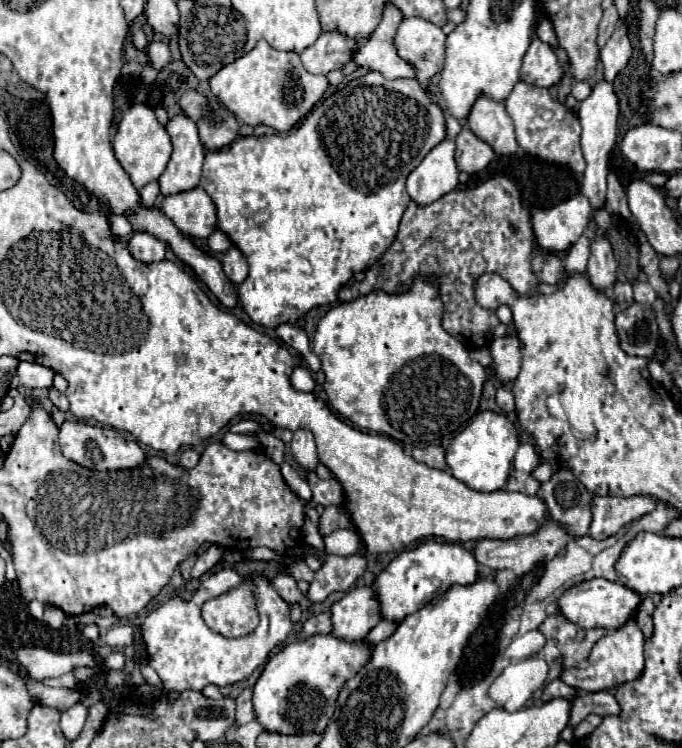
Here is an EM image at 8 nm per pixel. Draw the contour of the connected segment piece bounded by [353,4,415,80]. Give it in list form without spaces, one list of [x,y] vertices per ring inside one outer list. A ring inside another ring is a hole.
[[[387,4],[383,10],[381,24],[375,28],[371,40],[353,54],[353,60],[361,68],[381,72],[389,80],[393,80],[393,78],[415,78],[413,68],[397,56],[395,46],[391,44],[401,20],[403,20],[401,10],[395,4]]]

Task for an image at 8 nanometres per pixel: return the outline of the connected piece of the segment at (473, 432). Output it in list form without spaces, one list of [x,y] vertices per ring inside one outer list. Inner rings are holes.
[[[479,412],[475,420],[451,440],[447,448],[447,466],[451,474],[457,480],[465,482],[469,488],[479,492],[495,492],[507,484],[517,448],[519,434],[515,430],[515,424],[505,414]]]

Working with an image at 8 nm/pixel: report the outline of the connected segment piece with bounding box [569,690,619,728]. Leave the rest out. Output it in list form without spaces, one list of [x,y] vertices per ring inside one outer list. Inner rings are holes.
[[[579,692],[573,700],[573,712],[571,712],[571,728],[575,728],[581,720],[590,714],[601,717],[619,714],[619,704],[609,692]]]

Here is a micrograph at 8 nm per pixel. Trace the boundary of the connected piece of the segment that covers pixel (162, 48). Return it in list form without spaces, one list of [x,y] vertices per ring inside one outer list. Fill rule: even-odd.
[[[151,42],[149,44],[149,58],[151,58],[153,68],[157,68],[157,70],[165,68],[171,62],[169,46],[165,42]]]

